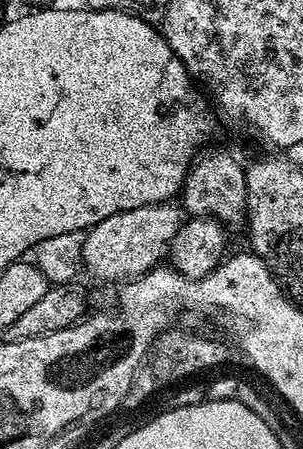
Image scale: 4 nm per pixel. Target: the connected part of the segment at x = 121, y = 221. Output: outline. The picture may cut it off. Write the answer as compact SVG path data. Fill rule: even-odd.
M172 200L151 202L142 208L130 208L126 212L106 216L106 220L84 234L83 269L89 270L96 278L105 278L115 284L139 278L147 270L153 270L165 261L181 221L181 207Z

